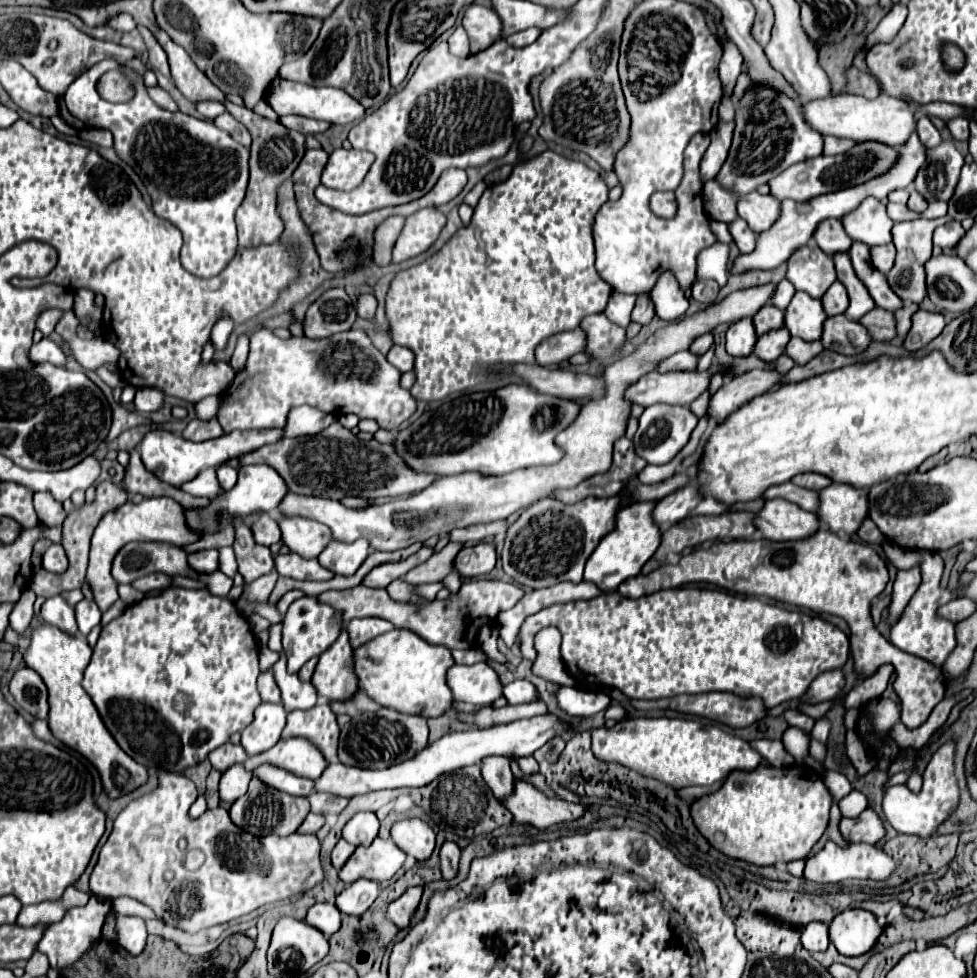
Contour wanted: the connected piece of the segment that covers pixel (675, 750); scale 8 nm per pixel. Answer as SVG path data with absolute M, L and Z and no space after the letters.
M628 718L612 728L592 728L592 752L602 762L626 766L646 778L654 778L672 788L712 786L726 778L732 770L754 770L760 764L760 754L752 746L726 734L718 726L704 726L696 720L682 718Z

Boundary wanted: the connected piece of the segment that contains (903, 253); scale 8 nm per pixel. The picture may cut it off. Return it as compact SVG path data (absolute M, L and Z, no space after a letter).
M948 216L944 218L936 218L936 220L928 220L928 218L916 218L916 220L908 220L908 222L896 222L892 228L892 236L894 236L894 246L896 246L896 262L892 266L892 270L888 272L888 284L890 288L896 292L896 296L900 300L910 300L914 304L920 304L922 298L926 296L926 278L924 278L924 264L930 260L932 256L932 232L950 222Z

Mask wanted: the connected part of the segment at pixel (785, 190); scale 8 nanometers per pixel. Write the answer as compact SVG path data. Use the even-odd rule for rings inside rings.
M860 142L846 154L840 154L840 156L824 156L822 154L818 158L810 158L806 162L790 166L788 170L784 170L782 174L778 174L776 178L772 178L768 182L770 194L778 200L792 198L794 202L808 202L810 198L816 198L820 194L828 194L828 192L836 192L840 188L868 182L870 178L884 174L896 162L896 158L898 158L898 152L886 144Z

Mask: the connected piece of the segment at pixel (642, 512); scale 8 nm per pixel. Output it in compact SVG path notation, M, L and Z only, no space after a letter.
M634 502L616 514L616 528L606 534L606 538L602 538L594 554L588 558L584 580L594 582L602 592L610 592L616 590L622 580L640 574L644 562L656 552L662 534L662 528L658 528L650 518L652 508L654 502Z

